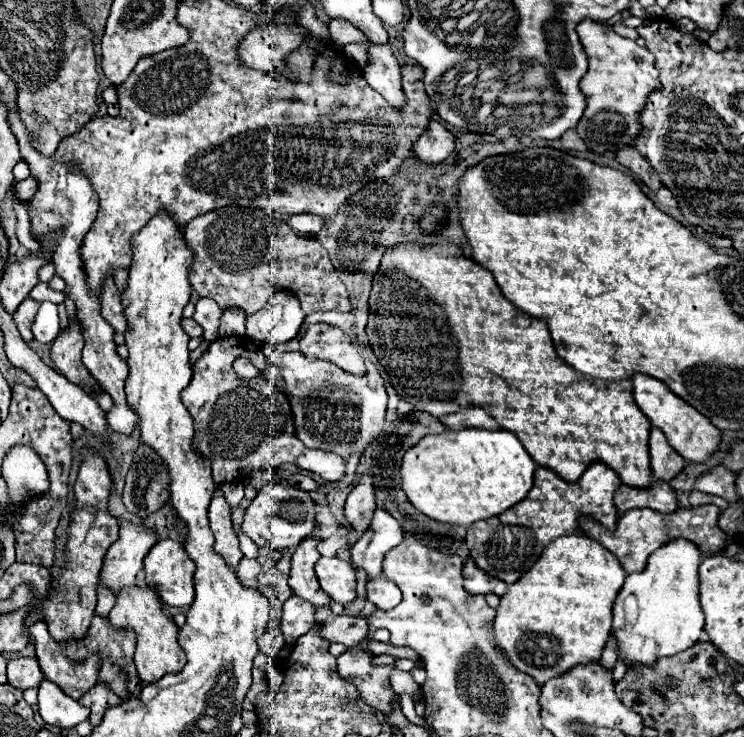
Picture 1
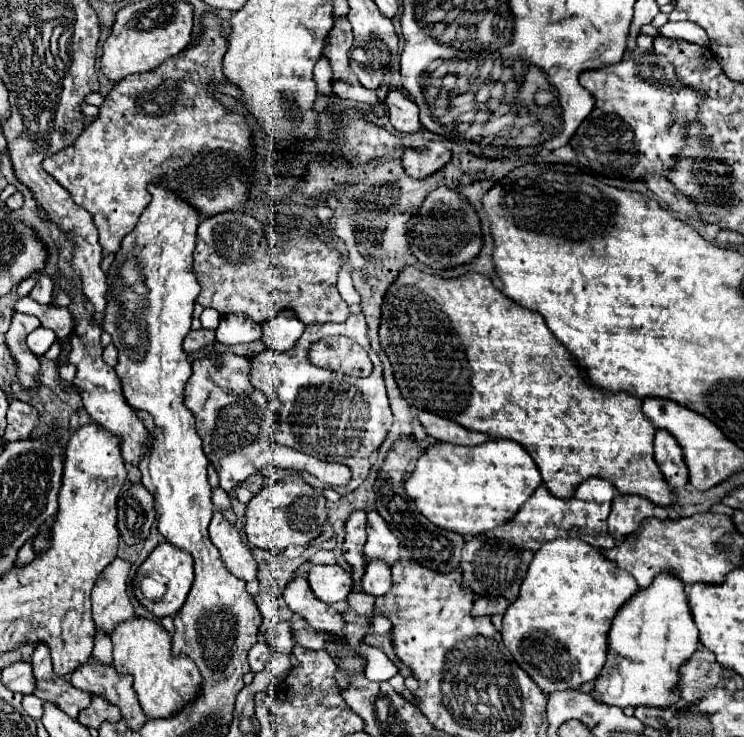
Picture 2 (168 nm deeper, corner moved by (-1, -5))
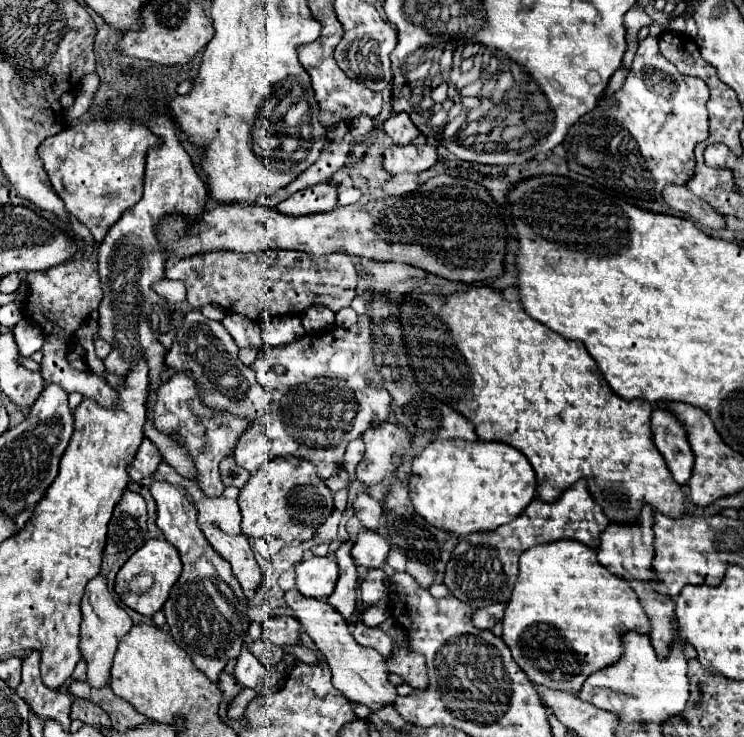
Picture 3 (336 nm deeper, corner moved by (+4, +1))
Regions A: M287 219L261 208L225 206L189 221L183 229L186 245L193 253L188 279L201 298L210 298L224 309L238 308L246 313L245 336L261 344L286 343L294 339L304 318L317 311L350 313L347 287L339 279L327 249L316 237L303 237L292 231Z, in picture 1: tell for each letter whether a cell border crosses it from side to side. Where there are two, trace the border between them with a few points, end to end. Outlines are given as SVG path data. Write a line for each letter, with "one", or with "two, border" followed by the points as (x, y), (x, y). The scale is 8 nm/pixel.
A: two, border (247, 316), (258, 310), (278, 289), (286, 289), (293, 293), (306, 316)

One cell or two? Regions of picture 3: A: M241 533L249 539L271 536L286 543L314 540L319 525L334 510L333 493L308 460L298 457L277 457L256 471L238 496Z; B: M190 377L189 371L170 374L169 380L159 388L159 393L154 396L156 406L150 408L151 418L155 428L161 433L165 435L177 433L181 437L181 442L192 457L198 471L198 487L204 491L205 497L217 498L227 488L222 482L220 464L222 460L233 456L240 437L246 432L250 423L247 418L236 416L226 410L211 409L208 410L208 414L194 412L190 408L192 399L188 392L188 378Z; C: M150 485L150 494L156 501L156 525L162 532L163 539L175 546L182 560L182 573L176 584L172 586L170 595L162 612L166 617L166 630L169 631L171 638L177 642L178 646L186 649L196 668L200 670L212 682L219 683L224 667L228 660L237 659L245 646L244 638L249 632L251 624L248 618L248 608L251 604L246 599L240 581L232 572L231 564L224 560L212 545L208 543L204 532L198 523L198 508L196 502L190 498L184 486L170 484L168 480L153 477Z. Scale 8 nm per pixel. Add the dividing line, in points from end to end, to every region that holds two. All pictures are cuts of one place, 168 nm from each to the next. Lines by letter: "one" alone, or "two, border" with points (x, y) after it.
A: one
B: one
C: one

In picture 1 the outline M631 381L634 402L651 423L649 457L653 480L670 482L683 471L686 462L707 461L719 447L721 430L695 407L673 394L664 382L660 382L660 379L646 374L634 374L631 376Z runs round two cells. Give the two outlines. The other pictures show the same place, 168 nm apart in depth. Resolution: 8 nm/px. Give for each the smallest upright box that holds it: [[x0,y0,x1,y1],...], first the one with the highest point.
[[631,374,721,463],[649,426,687,482]]

